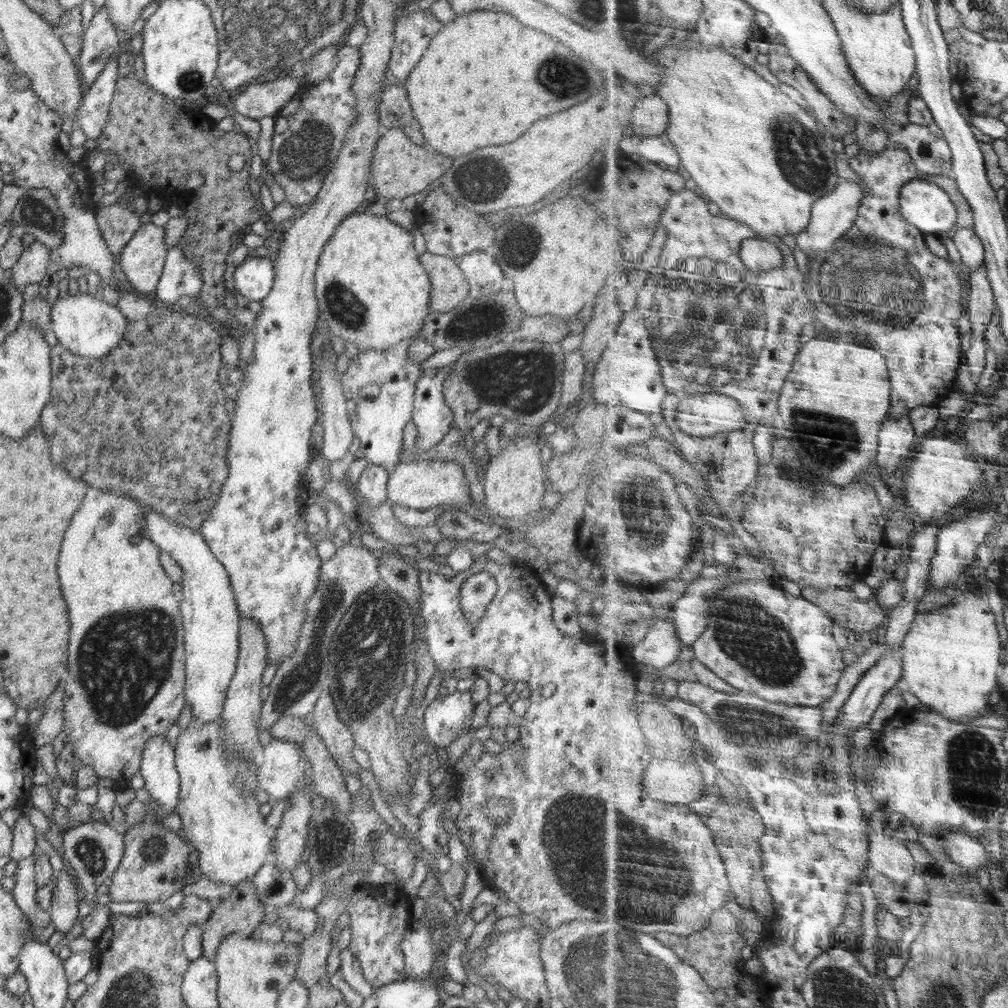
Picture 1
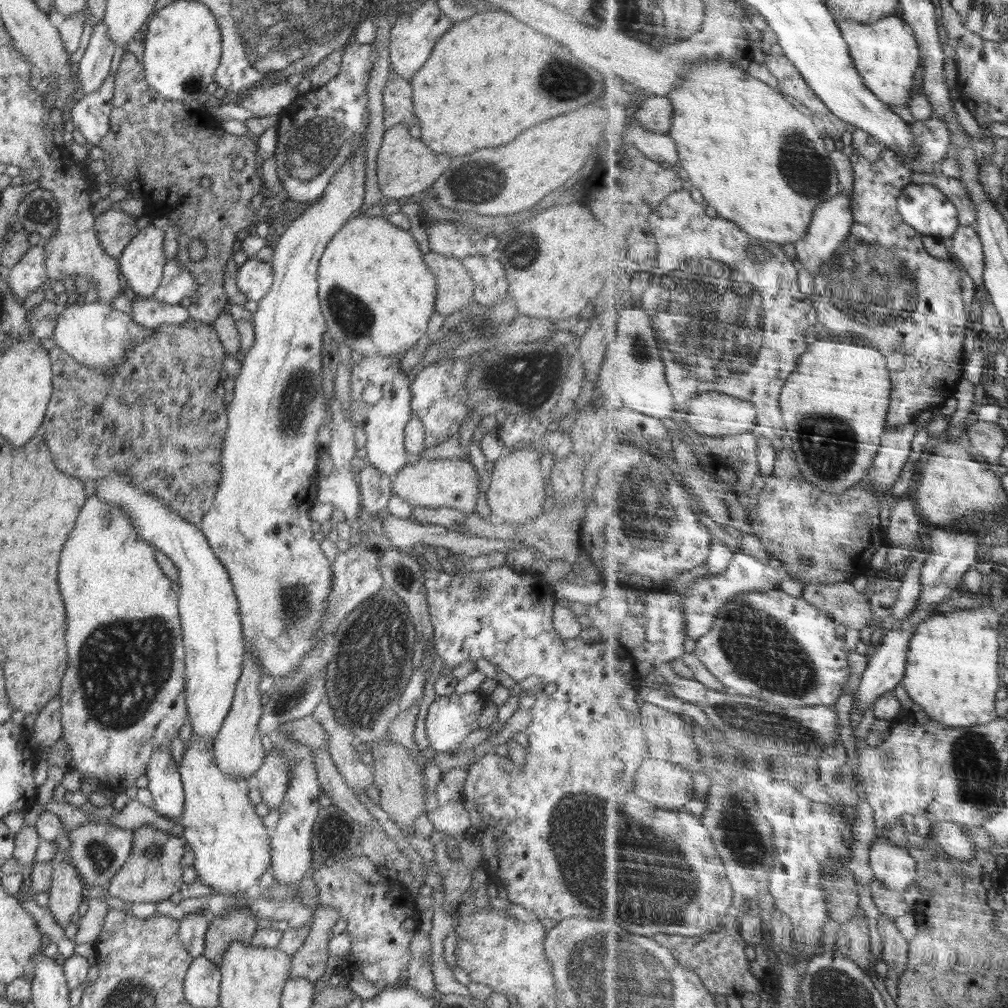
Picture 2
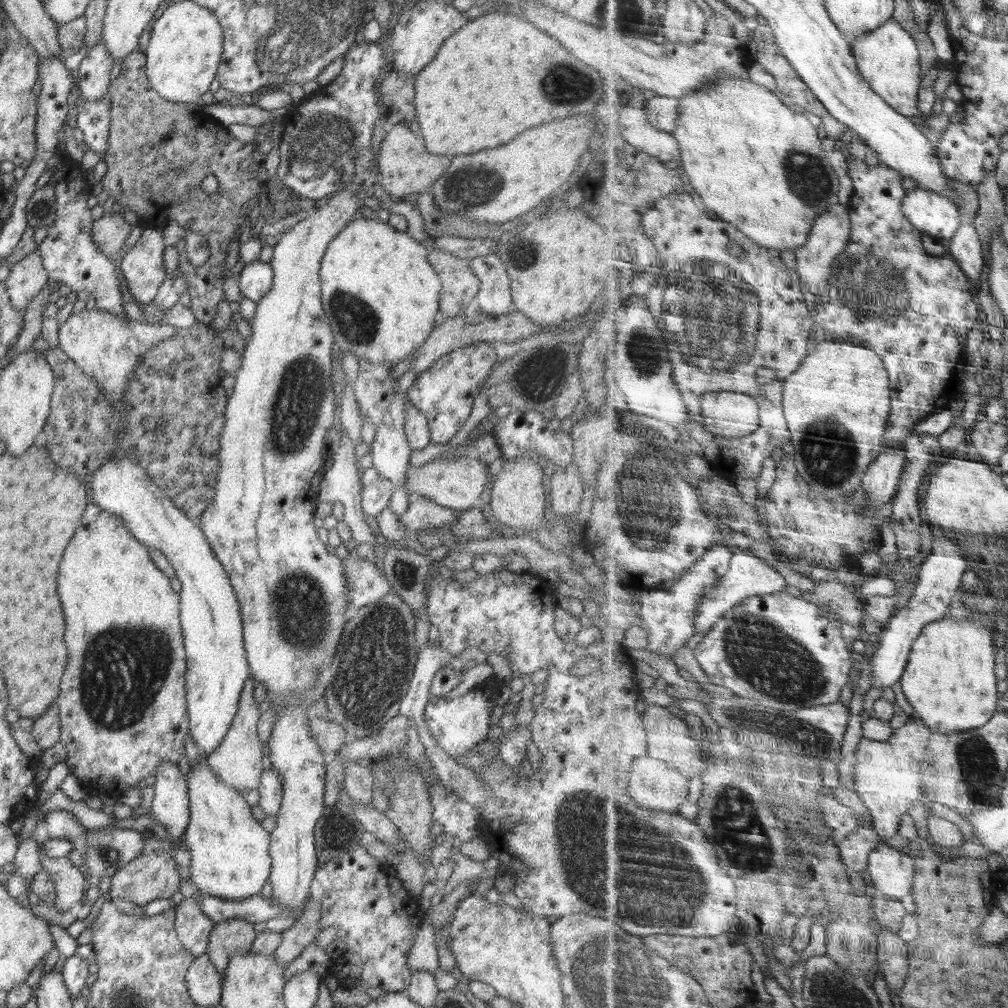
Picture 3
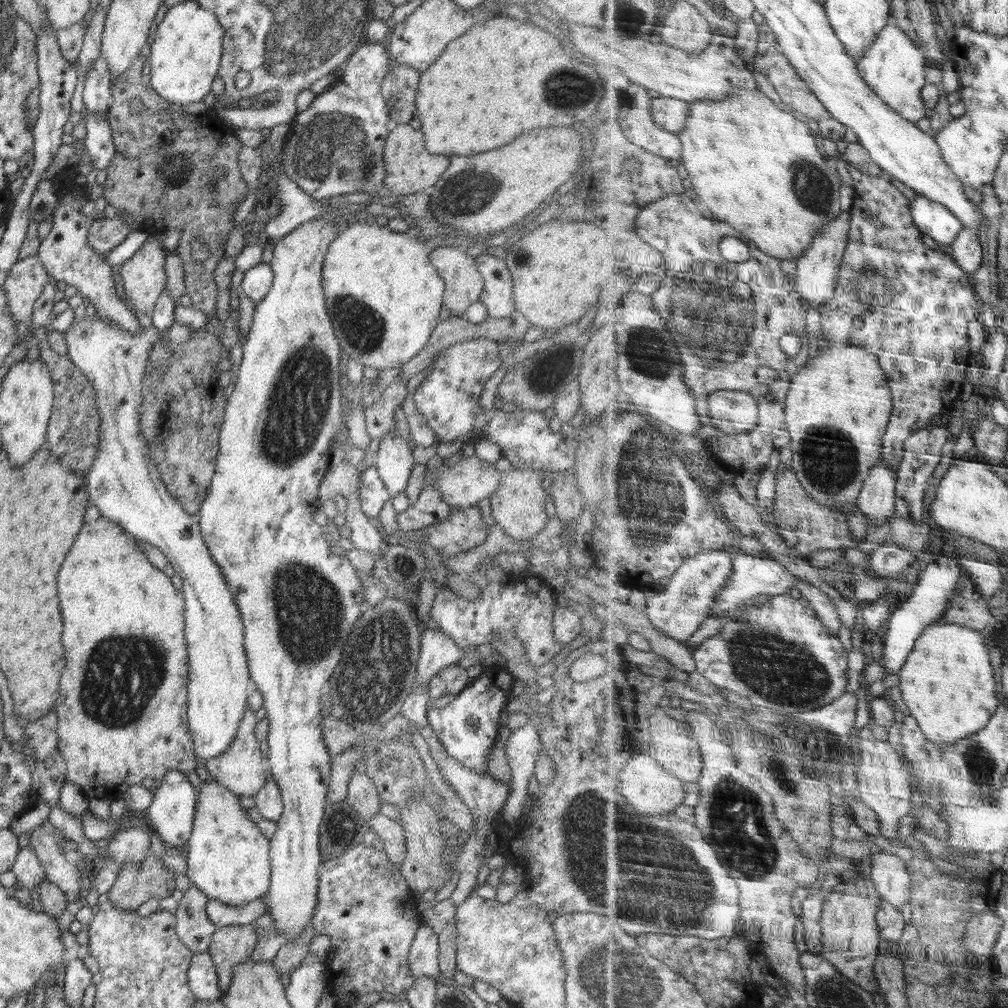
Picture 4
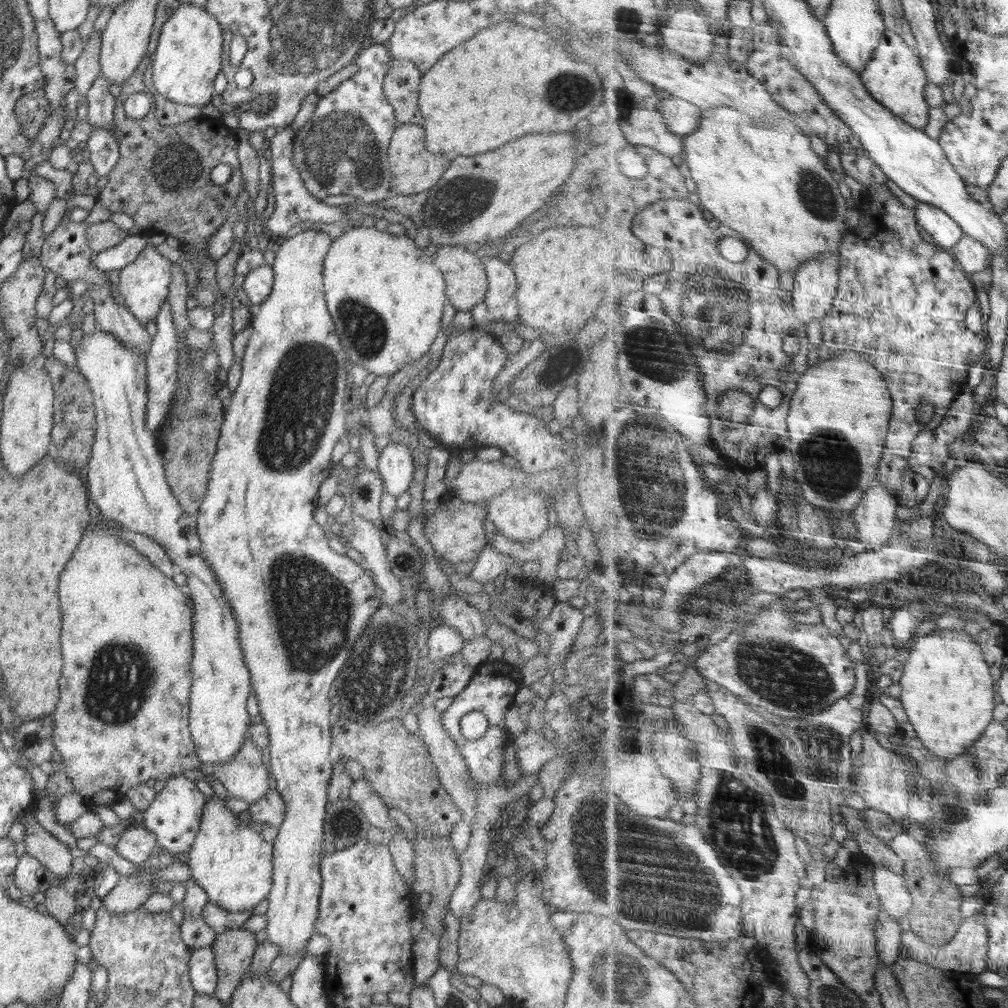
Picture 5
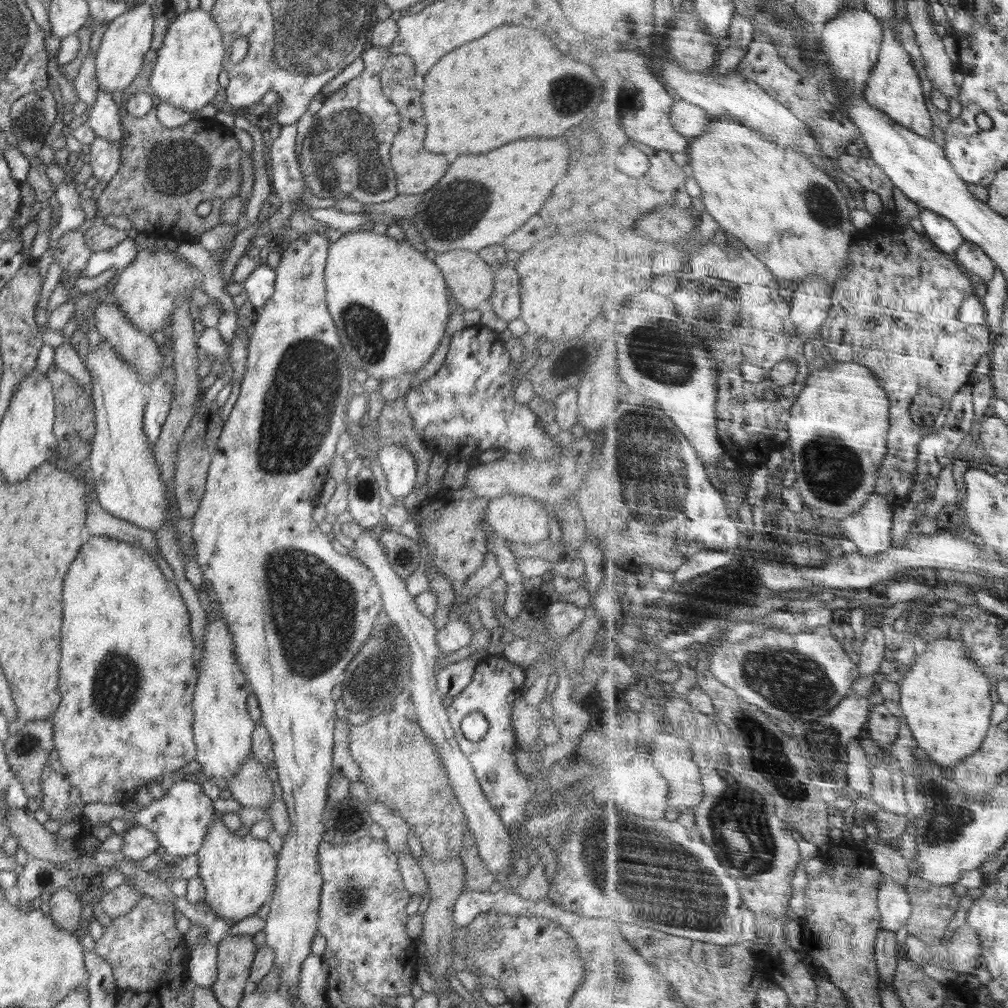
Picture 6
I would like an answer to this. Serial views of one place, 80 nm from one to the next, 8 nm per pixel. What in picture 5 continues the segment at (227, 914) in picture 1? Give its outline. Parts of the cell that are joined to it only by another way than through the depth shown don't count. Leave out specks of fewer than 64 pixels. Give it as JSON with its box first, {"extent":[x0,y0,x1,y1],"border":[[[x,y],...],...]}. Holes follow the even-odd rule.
{"extent":[211,928,257,1006],"border":[[[241,928],[226,930],[216,935],[211,948],[217,971],[216,991],[213,996],[228,1006],[232,994],[250,972],[257,950],[255,934]]]}

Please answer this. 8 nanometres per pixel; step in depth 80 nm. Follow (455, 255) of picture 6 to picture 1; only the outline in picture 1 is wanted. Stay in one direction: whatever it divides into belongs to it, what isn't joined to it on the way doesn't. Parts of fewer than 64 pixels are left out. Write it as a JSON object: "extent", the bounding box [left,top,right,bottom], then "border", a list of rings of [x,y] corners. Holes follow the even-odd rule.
{"extent":[419,252,470,313],"border":[[[426,252],[419,256],[419,261],[430,279],[432,311],[447,313],[464,298],[470,298],[468,281],[454,259]]]}

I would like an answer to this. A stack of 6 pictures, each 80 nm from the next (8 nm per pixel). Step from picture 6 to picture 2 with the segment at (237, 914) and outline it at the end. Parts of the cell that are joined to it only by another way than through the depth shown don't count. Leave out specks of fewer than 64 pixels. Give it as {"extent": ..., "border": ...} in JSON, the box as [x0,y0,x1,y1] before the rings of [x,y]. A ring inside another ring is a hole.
{"extent":[177,732,271,894],"border":[[[194,732],[185,746],[178,770],[185,799],[177,833],[187,842],[188,850],[194,852],[197,880],[211,886],[213,892],[245,894],[248,888],[259,883],[261,874],[271,866],[271,837],[249,799],[253,783],[227,777],[216,766],[213,742]]]}

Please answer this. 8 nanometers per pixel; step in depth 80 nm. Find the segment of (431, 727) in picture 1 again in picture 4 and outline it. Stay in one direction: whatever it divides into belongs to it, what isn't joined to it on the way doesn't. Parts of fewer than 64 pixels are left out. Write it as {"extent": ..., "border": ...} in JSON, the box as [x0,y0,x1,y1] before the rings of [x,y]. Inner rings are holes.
{"extent":[427,663,515,774],"border":[[[496,663],[488,666],[477,680],[466,685],[455,699],[443,708],[429,708],[427,720],[436,738],[443,744],[445,751],[460,764],[475,770],[478,774],[486,773],[486,756],[490,754],[498,729],[502,727],[499,718],[505,710],[506,702],[512,698],[512,683],[515,677],[506,669],[506,666],[497,666]],[[474,721],[475,729],[471,725]]]}

